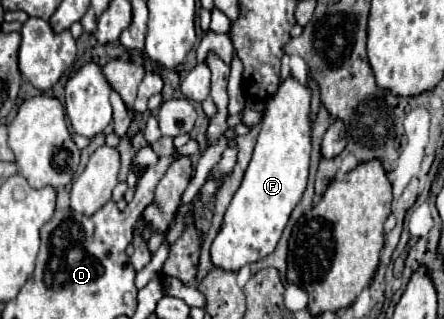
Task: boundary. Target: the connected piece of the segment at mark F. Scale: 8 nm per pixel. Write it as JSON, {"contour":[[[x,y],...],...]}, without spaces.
{"contour":[[[287,78],[269,100],[245,178],[225,212],[219,234],[211,244],[211,262],[217,268],[237,272],[245,264],[259,262],[275,250],[281,232],[307,186],[311,154],[309,100],[311,90],[295,78]]]}

